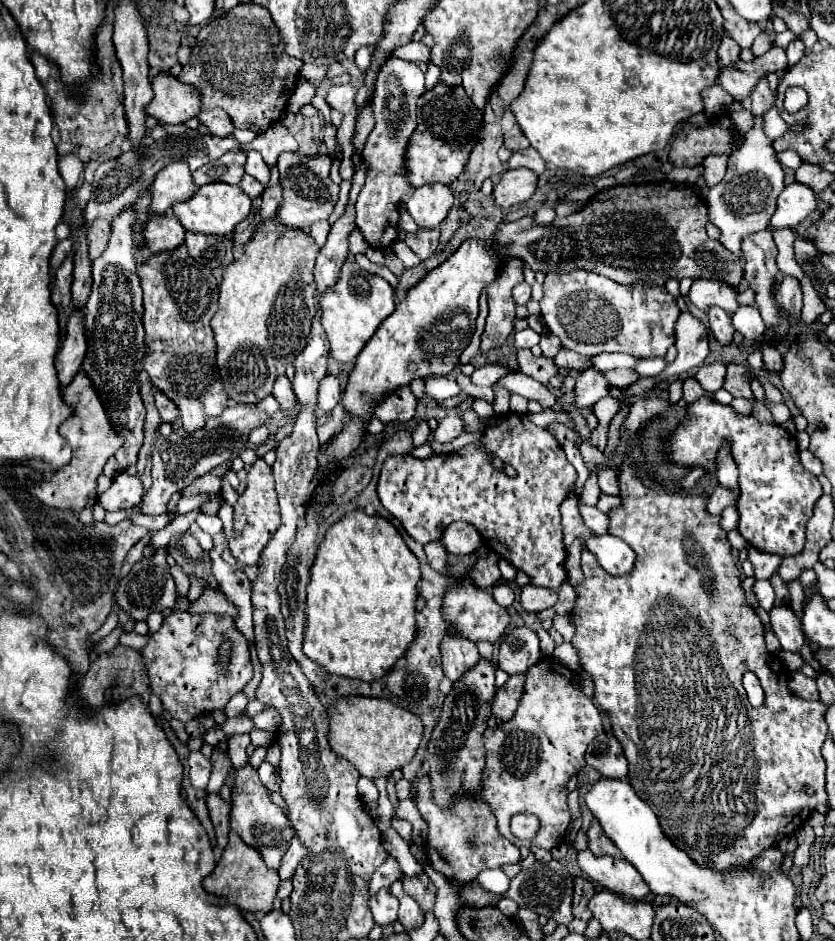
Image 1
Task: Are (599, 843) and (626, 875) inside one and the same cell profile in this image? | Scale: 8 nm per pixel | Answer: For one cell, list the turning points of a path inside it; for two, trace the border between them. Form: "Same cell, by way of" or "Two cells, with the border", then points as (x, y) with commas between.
Two cells, with the border (589, 849), (596, 856), (606, 855), (623, 859)

